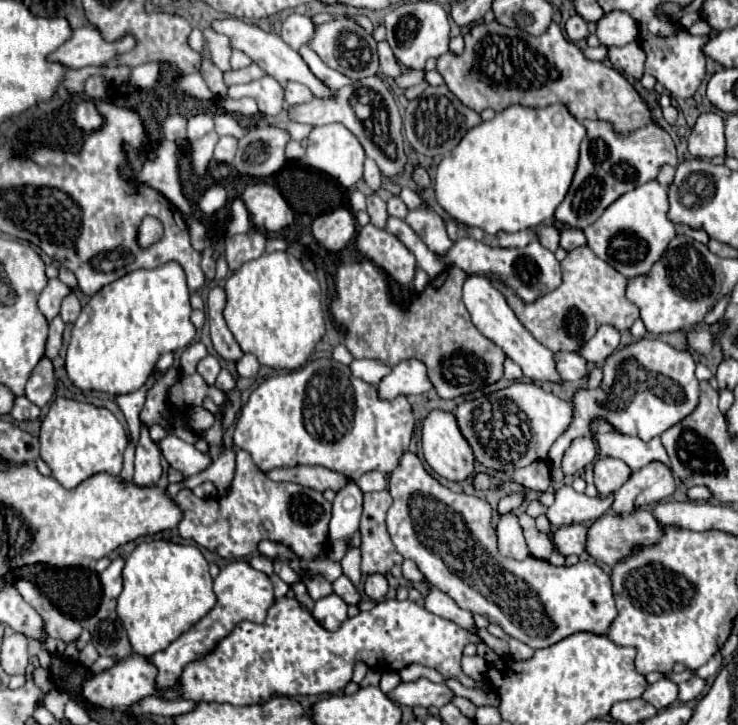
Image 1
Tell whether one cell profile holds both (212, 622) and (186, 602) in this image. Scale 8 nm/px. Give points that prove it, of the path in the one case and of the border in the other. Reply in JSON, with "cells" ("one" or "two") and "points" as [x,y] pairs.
{"cells":"two","points":[[148,658],[166,649],[175,639],[189,631],[195,623],[198,623],[215,607],[217,595],[213,591],[214,579]]}

